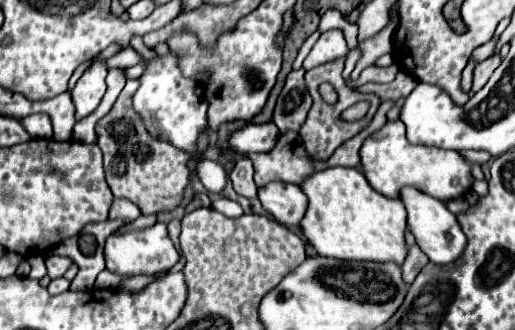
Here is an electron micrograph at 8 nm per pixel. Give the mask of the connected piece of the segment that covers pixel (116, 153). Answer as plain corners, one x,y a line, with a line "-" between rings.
130,79
122,89
118,101
114,103
112,111
98,121
96,133
98,147
104,155
106,183
112,189
114,197
126,197
134,201
144,215
150,215
170,211
180,203
190,177
190,157
184,151
178,151
168,143
158,143
156,139
150,139
150,135
146,135
142,119
138,119
138,115
130,111
130,95
134,95
136,89
138,81

